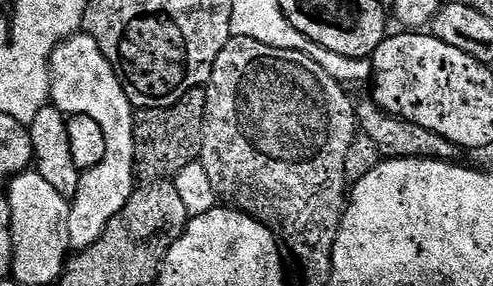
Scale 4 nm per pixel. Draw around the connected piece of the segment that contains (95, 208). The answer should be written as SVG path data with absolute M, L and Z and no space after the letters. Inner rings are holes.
M79 32L54 49L50 58L50 96L53 105L63 114L92 116L104 132L104 160L96 168L81 171L78 191L70 202L68 216L68 240L71 251L87 250L100 236L104 228L128 204L136 189L134 157L134 105L128 100L110 61L100 52L100 44L91 34Z

